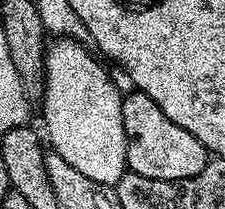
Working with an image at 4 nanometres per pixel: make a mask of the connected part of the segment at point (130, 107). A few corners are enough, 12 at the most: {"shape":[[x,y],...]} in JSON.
{"shape":[[148,94],[122,97],[126,167],[179,180],[206,147]]}

